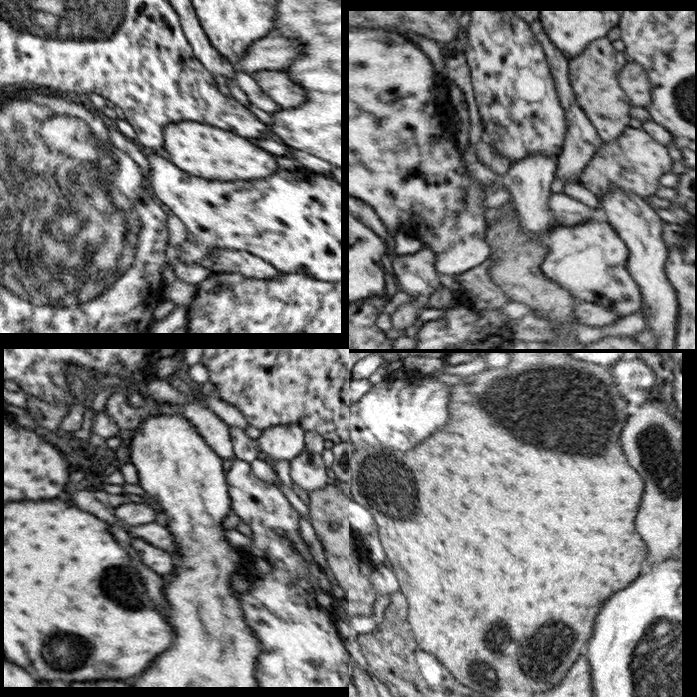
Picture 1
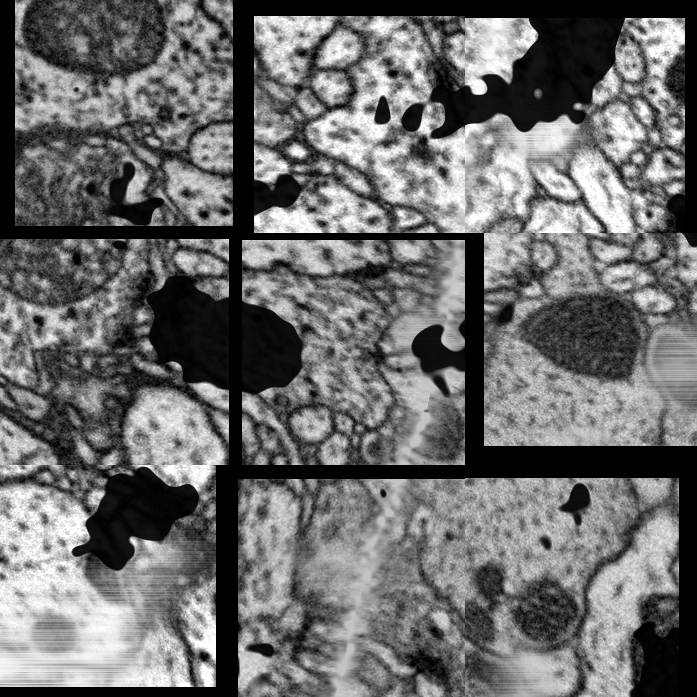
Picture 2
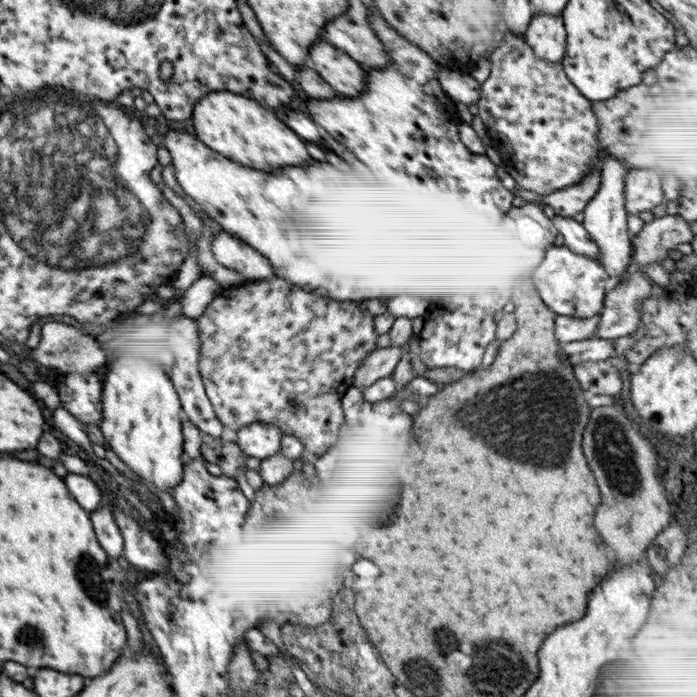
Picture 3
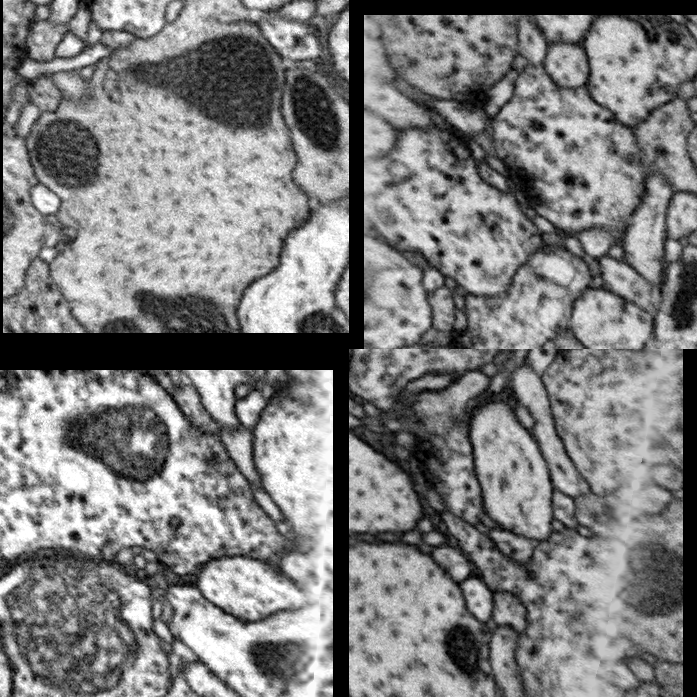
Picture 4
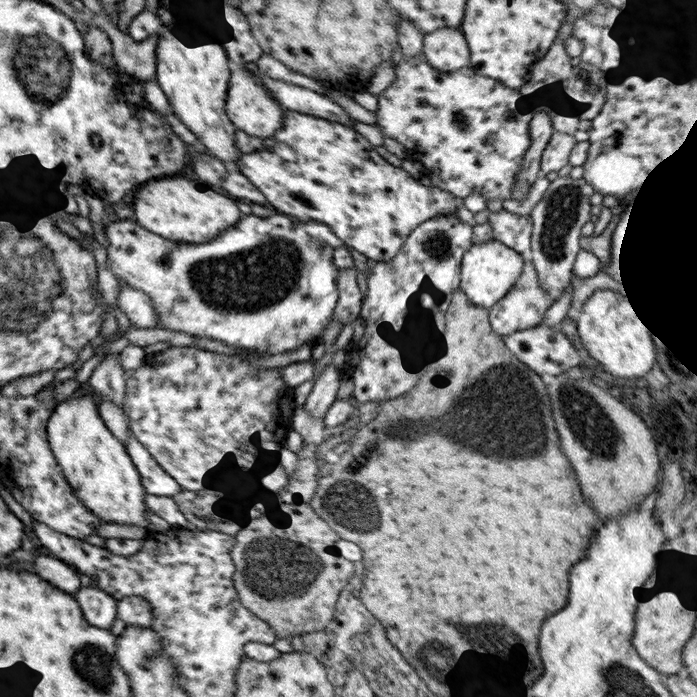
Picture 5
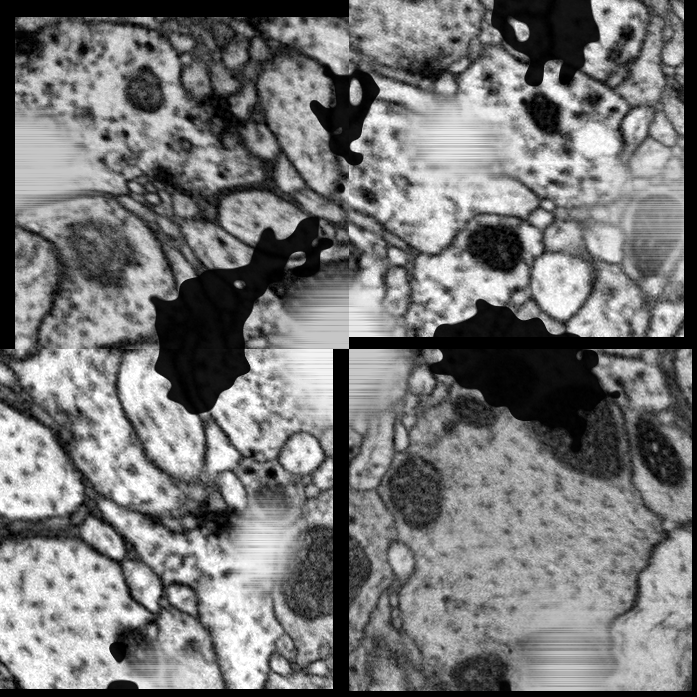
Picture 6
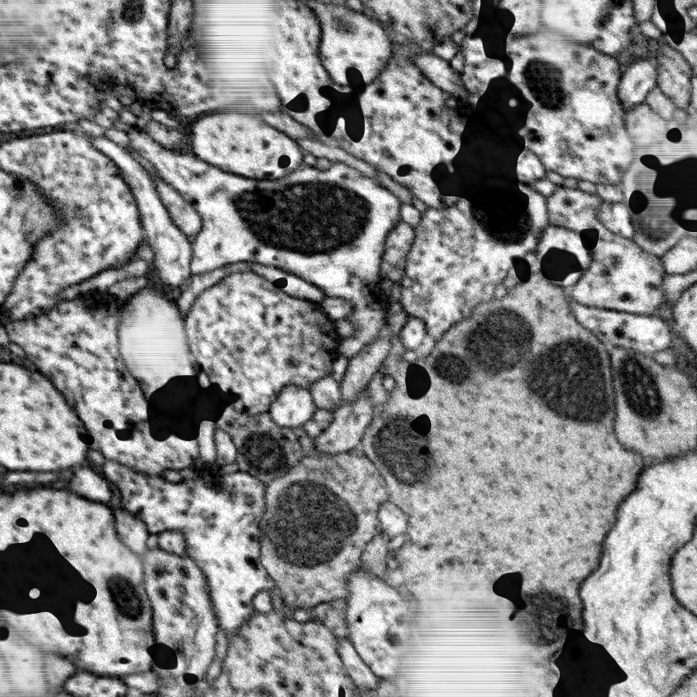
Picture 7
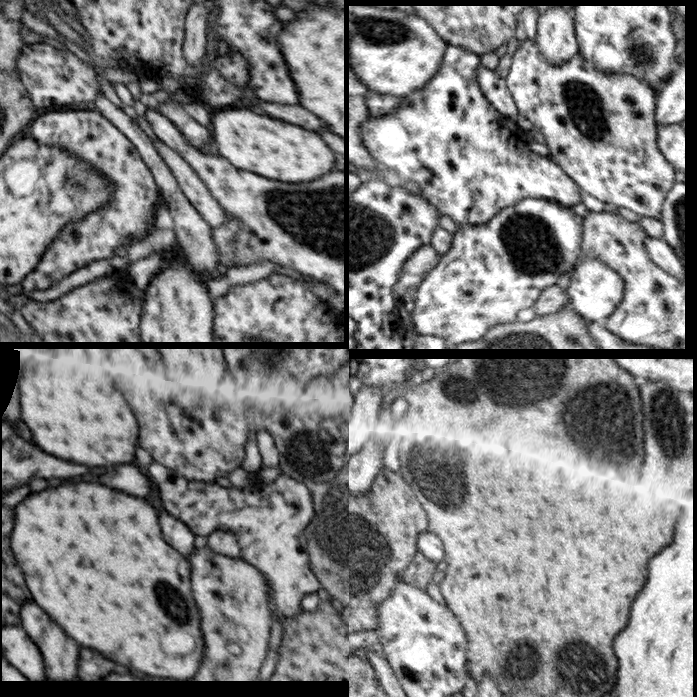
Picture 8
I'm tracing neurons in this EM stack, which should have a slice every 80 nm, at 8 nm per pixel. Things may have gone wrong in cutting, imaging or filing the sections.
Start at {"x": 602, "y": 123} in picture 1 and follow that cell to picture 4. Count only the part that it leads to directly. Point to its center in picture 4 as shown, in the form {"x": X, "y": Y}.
{"x": 663, "y": 138}

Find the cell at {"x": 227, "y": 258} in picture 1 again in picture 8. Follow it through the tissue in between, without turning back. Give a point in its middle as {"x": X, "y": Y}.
{"x": 195, "y": 189}

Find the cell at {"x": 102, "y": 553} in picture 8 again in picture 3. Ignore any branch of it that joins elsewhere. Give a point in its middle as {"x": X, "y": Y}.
{"x": 40, "y": 588}

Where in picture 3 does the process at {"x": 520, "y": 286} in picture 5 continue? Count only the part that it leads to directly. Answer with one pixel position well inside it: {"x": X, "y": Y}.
{"x": 569, "y": 329}

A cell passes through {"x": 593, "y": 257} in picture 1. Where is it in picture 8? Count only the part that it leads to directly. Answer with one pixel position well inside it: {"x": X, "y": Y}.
{"x": 595, "y": 289}

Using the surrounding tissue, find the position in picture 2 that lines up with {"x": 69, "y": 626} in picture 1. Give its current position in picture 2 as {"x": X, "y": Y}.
{"x": 59, "y": 607}

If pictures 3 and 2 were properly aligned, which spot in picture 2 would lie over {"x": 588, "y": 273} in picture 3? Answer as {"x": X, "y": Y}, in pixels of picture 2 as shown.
{"x": 587, "y": 226}

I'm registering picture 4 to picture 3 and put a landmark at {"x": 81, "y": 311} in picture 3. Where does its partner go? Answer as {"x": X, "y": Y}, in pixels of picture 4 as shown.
{"x": 447, "y": 375}

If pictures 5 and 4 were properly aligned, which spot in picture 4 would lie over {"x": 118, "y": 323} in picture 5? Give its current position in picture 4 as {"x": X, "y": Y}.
{"x": 178, "y": 684}

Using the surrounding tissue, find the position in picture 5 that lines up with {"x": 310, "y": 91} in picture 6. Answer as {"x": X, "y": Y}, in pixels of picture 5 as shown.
{"x": 206, "y": 72}

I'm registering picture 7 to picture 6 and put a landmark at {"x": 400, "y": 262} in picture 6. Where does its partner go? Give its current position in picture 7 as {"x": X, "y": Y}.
{"x": 409, "y": 220}

